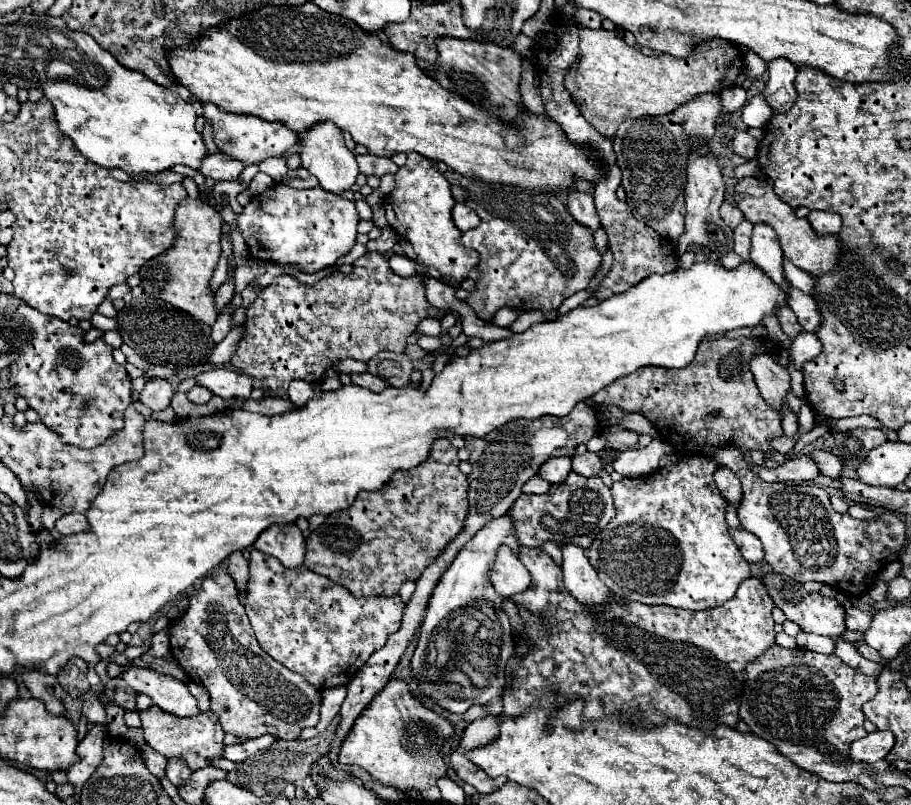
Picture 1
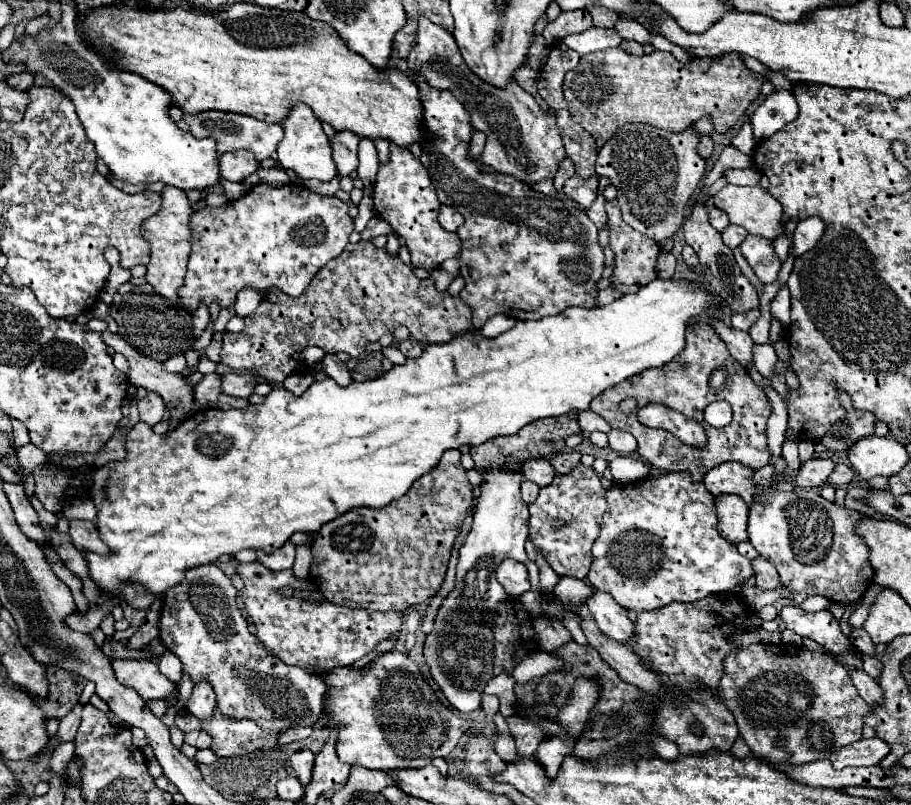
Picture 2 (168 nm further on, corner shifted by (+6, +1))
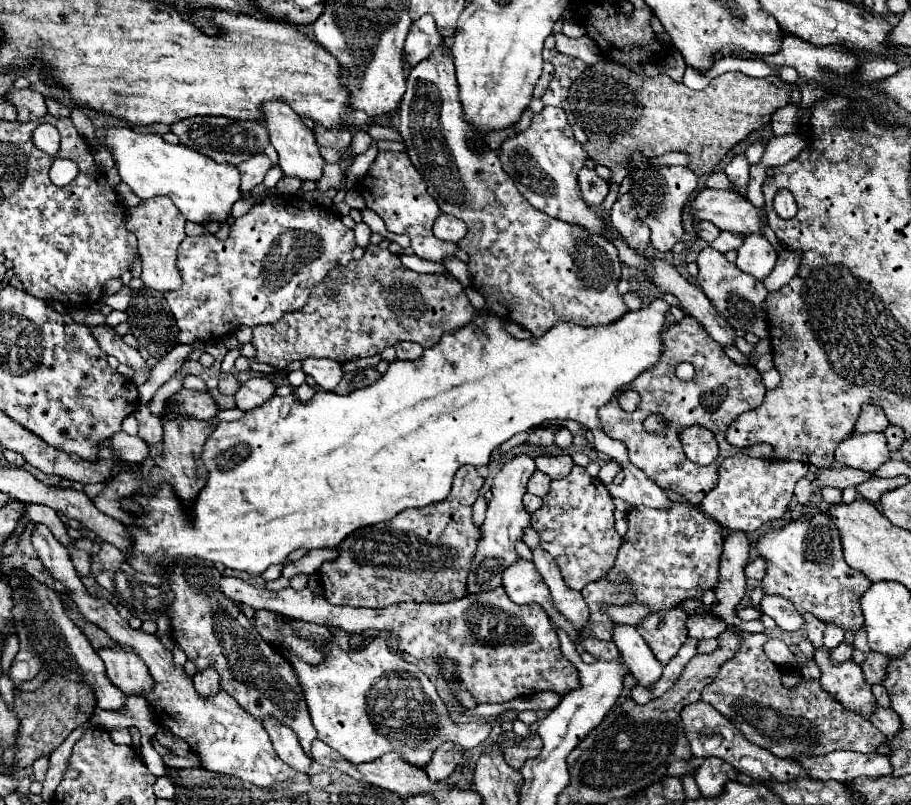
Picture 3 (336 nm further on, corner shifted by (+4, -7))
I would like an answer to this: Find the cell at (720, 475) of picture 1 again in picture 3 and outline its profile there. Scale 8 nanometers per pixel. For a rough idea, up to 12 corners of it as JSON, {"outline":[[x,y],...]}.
{"outline":[[747,535],[725,541],[711,613],[727,627],[762,633],[760,620],[735,615],[745,595]]}

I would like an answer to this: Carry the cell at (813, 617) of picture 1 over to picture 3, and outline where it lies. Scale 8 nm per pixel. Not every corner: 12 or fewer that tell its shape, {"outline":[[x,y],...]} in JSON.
{"outline":[[815,651],[821,687],[869,719],[877,703],[855,661],[833,665]]}

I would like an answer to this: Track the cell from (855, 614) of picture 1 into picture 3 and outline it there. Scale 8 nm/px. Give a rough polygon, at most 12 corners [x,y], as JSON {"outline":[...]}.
{"outline":[[871,651],[863,663],[869,685],[883,683],[889,659]]}

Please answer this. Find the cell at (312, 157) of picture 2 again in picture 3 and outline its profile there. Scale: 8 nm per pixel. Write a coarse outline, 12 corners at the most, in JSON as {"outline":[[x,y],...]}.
{"outline":[[285,101],[263,103],[263,123],[289,177],[319,181],[325,161]]}

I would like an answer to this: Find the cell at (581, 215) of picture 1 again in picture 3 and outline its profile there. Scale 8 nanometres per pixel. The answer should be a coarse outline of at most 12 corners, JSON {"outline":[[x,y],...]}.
{"outline":[[581,169],[579,187],[589,207],[599,207],[609,185],[595,169]]}

